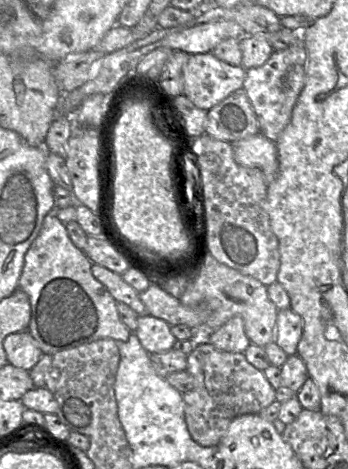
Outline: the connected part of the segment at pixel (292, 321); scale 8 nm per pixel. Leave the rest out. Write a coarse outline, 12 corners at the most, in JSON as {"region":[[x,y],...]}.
{"region":[[279,309],[275,342],[289,356],[297,354],[303,318]]}

